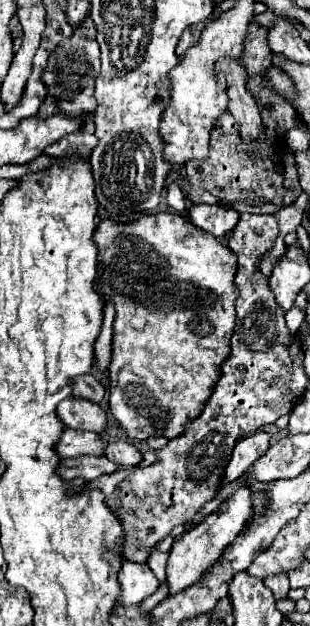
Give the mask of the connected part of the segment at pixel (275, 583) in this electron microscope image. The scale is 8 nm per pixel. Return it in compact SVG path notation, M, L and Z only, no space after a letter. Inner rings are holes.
M279 574L279 576L269 576L269 580L265 578L265 586L273 592L273 596L277 600L285 600L287 598L287 592L289 592L289 580L285 574Z

